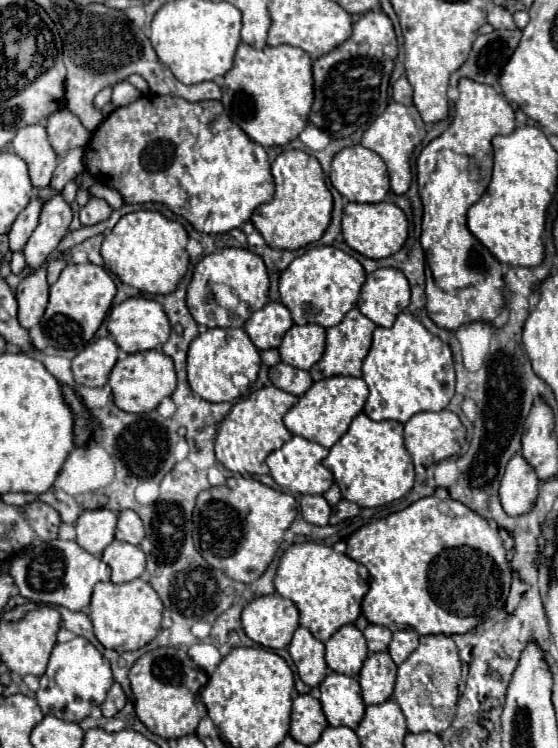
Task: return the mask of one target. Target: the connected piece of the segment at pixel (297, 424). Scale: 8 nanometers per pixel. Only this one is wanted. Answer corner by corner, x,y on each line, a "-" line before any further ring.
332,376
314,382
312,388
304,396
300,396
298,404
286,412
284,424
294,436
302,436
324,448
332,448
332,444
336,444
346,434
352,418
362,412
366,398
368,398
368,386
362,378

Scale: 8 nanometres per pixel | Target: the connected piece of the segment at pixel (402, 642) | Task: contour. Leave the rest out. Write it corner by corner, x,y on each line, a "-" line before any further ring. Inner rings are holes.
398,630
392,636
392,642
388,646
388,652
396,664
402,664
416,648
418,648
420,636
414,630

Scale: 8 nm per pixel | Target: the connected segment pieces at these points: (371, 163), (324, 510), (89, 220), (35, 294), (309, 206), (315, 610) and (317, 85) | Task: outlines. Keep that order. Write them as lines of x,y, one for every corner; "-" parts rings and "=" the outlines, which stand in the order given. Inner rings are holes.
360,144
352,148
344,148
334,156
332,170
330,170
330,182
348,202
382,202
390,190
390,180
388,180
384,160
376,152
=
304,494
300,498
300,512
306,522
316,526
326,526
330,518
330,506
320,494
=
90,198
88,204
80,210
80,222
82,226
94,226
102,220
106,220
112,214
112,208
100,200
100,198
=
46,268
32,270
28,276
22,278
16,290
18,300
18,320
24,328
32,328
40,322
46,304
48,304
48,282
46,282
=
302,150
282,152
272,162
272,176
276,180
274,200
256,208
252,214
254,228
264,236
270,248
298,250
320,240
332,218
332,194
324,184
318,160
=
302,542
292,544
282,554
274,586
280,596
290,598
296,604
300,612
300,624
308,628
314,638
326,642
338,628
354,624
354,620
360,616
360,606
368,592
370,576
362,564
354,562
346,554
338,554
334,548
324,544
=
368,12
360,16
354,24
352,36
336,46
332,52
314,60
312,74
314,74
314,104
310,110
310,122
324,130
330,138
348,138
356,130
368,126
376,116
380,116
388,104
388,80
394,68
394,58
398,56
398,40
392,28
390,18
384,12

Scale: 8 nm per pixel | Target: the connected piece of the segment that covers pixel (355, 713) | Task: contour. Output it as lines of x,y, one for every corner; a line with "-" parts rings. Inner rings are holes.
328,672
324,682
320,684
320,702
330,726
348,726
352,730
358,728
364,716
364,702
360,694
360,684
356,678

